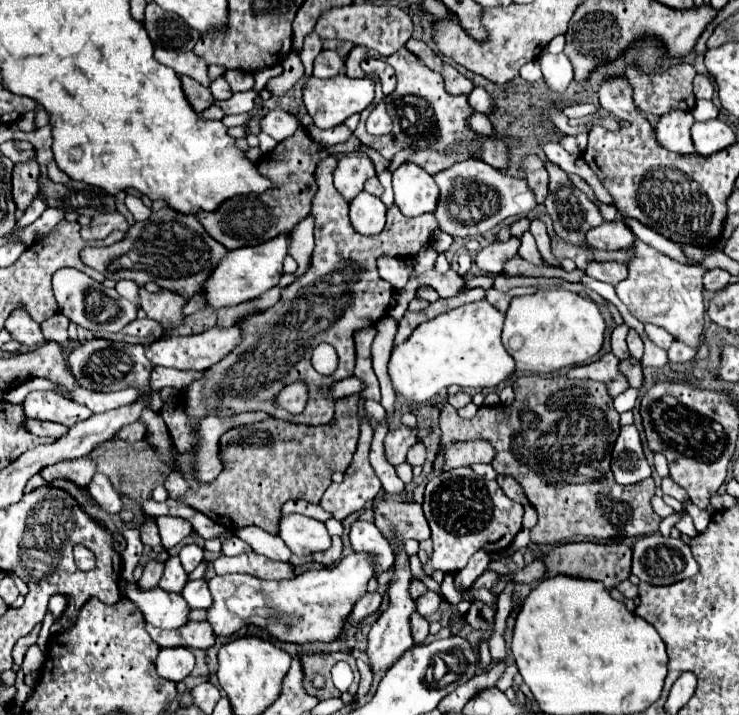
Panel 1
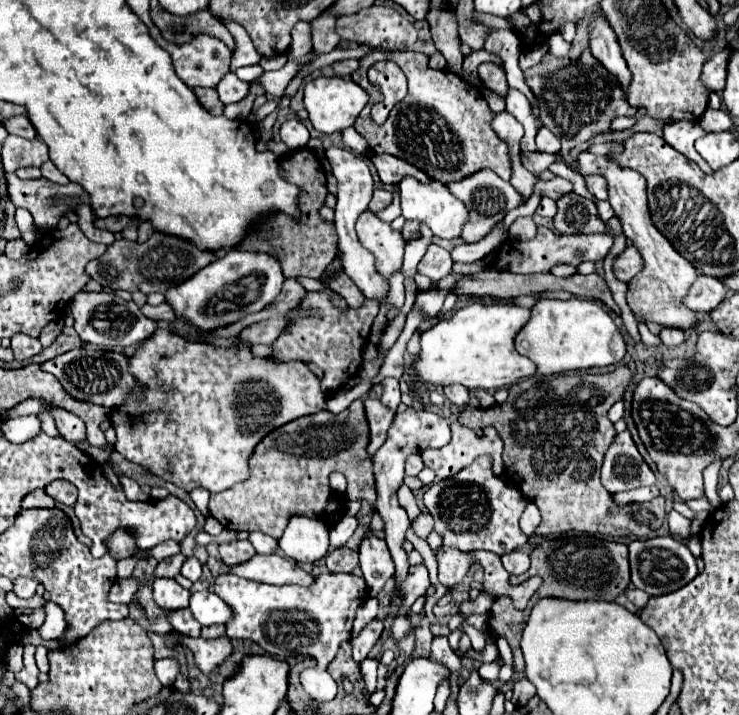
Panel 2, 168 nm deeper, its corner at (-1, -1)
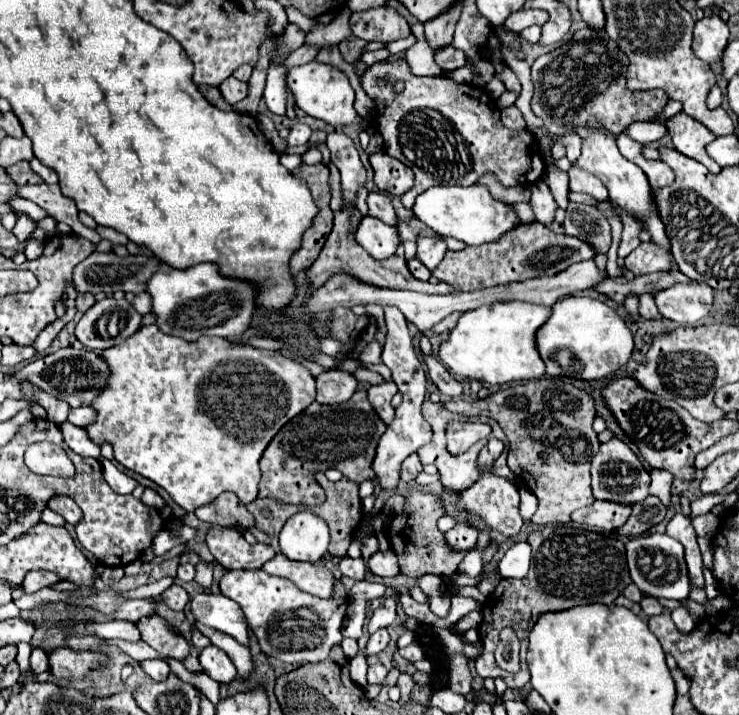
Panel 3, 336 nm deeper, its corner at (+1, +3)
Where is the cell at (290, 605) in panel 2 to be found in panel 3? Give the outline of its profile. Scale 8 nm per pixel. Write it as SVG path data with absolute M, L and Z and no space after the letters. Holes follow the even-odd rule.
M262 569L252 571L226 571L220 579L220 593L236 601L248 621L248 627L256 635L260 649L274 659L284 663L318 663L324 661L334 645L342 641L340 627L348 611L346 589L340 579L334 583L330 599L320 599L300 591L294 583L282 577L264 573Z

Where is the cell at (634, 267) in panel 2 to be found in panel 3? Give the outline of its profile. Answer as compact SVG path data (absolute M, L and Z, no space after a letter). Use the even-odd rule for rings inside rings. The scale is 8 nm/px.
M640 243L626 259L624 267L630 269L636 277L656 273L656 271L668 271L670 261L664 249L656 247L654 243Z

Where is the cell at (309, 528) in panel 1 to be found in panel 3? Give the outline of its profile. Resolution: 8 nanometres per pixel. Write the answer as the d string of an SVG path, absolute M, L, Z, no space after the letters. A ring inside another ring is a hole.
M308 513L292 515L280 531L280 549L292 561L318 561L328 553L328 525Z

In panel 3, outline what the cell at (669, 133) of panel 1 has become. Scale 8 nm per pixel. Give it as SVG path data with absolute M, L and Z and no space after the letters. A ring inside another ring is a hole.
M678 113L678 115L674 115L672 119L666 121L666 129L668 129L668 135L670 135L674 147L682 155L700 161L710 173L718 173L722 169L704 151L704 145L708 141L716 139L716 135L712 135L700 121L688 117L686 113Z

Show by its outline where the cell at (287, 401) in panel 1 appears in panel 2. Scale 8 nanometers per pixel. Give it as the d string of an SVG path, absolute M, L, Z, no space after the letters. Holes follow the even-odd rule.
M158 329L150 339L146 339L138 349L136 353L130 357L130 373L132 377L146 389L144 391L144 399L138 399L136 395L128 395L128 403L126 407L122 409L116 409L110 413L110 423L118 435L118 443L114 445L114 449L124 457L128 459L130 463L136 463L140 467L146 467L146 471L150 471L152 475L164 479L164 481L170 481L178 487L182 487L186 493L192 493L194 489L208 489L210 493L220 493L220 491L226 491L230 489L232 485L240 483L240 481L246 481L250 477L250 467L248 467L248 459L252 457L256 445L274 429L282 427L284 423L290 423L298 417L304 417L304 415L312 415L312 413L318 413L322 409L326 409L326 395L322 393L320 389L320 381L316 379L316 375L304 365L304 363L298 363L298 361L288 361L288 363L280 363L276 359L266 359L266 357L254 357L252 351L248 347L230 347L230 349L216 349L208 343L190 343L182 337L178 337L176 333L170 333L170 331L164 331L164 329Z

